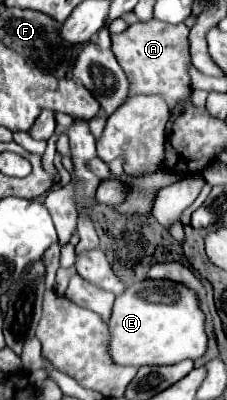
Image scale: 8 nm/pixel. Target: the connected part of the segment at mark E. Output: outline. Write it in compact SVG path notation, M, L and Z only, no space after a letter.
M139 281L135 285L129 285L123 295L115 297L111 319L109 319L109 355L113 363L119 365L175 365L183 359L197 359L207 349L207 333L205 333L205 315L199 309L197 295L173 281Z

